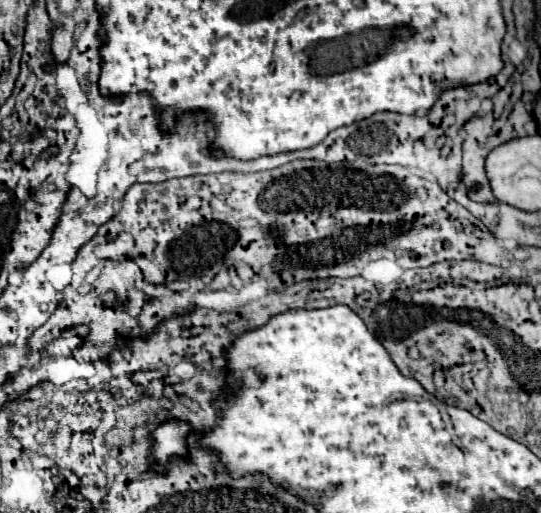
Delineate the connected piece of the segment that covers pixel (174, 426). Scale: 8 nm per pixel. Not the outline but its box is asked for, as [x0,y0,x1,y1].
[153,420,191,472]

